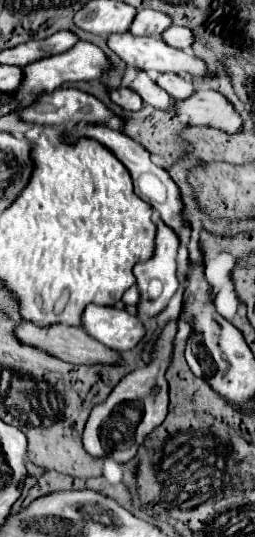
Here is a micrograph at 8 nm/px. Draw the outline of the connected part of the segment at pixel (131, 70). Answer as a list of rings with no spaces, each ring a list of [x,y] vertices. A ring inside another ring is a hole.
[[[122,32],[122,34],[110,34],[106,44],[125,62],[126,67],[121,81],[121,86],[124,87],[135,79],[138,70],[146,70],[148,74],[172,72],[178,76],[206,76],[206,66],[202,60],[198,60],[194,54],[186,54],[182,50],[174,50],[172,46],[166,46],[166,42],[162,42],[160,38],[132,36],[130,32]]]

